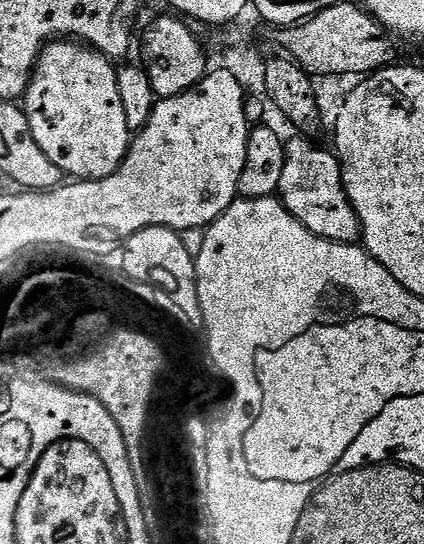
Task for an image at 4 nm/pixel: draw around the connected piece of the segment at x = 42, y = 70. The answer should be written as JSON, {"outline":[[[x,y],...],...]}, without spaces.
{"outline":[[[58,38],[46,43],[37,58],[37,67],[33,69],[29,89],[23,97],[23,111],[35,142],[66,177],[102,180],[115,174],[115,170],[129,152],[131,129],[123,98],[119,94],[117,73],[118,69],[109,57],[69,38]]]}

